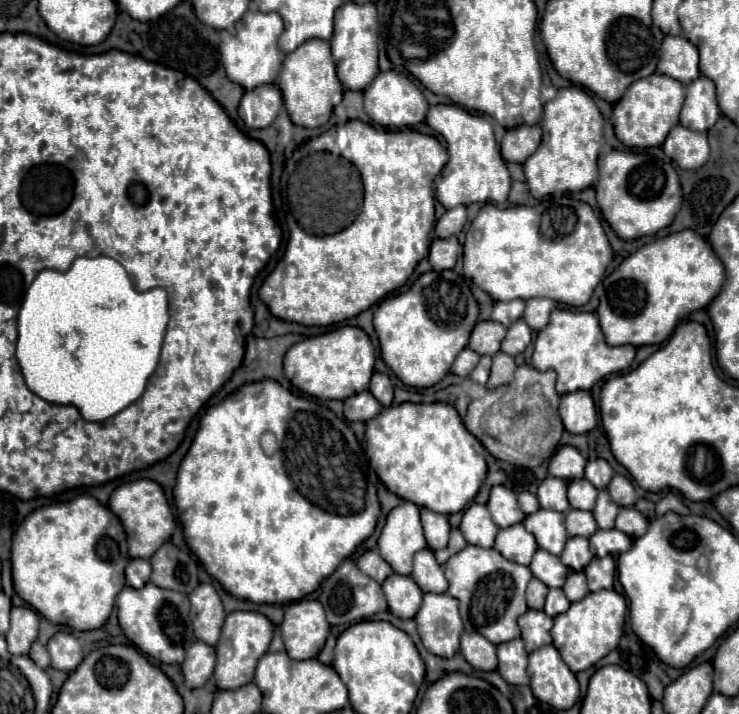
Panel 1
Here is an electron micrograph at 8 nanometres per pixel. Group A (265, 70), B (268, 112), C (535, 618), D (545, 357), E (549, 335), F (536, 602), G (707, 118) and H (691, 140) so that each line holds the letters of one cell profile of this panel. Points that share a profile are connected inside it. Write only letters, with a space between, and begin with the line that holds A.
A
B
C
D E
F
G
H

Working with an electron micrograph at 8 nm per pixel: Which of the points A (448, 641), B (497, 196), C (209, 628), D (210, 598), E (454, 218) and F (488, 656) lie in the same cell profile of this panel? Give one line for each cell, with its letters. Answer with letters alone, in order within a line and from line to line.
A
B
C D
E
F

